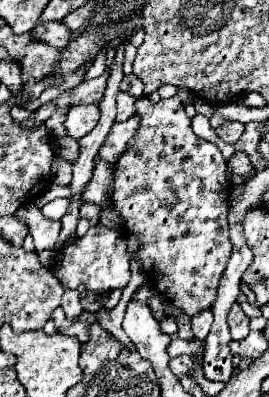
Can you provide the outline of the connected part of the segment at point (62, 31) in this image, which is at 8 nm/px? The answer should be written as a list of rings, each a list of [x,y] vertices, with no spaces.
[[[51,21],[51,23],[39,23],[39,25],[33,29],[33,37],[39,39],[39,41],[49,43],[49,45],[53,45],[53,47],[63,49],[63,45],[67,45],[67,43],[73,39],[73,31],[71,31],[65,23]]]

